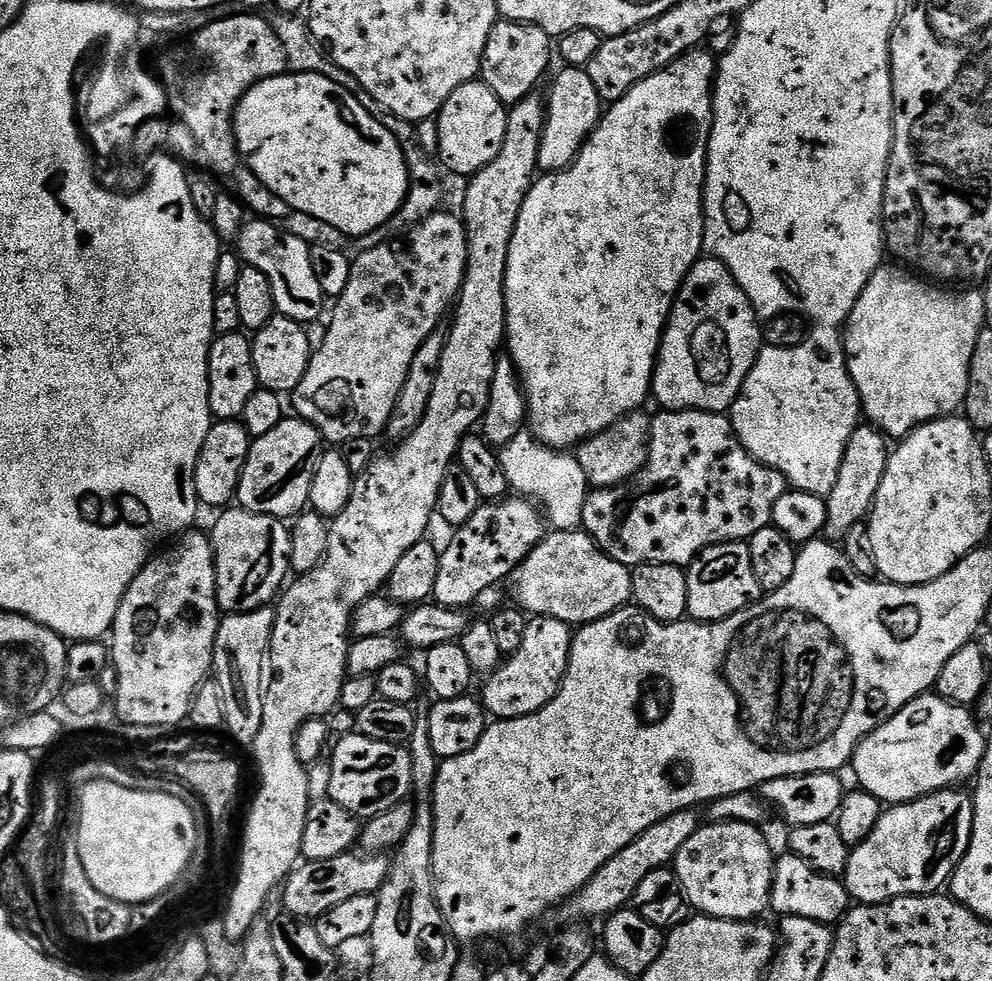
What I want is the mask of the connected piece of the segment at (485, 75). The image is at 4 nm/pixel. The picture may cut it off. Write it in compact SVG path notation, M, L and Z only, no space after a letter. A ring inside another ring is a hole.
M500 18L490 30L490 38L482 54L479 79L498 94L505 106L511 106L537 91L536 83L543 78L551 56L554 56L553 37L537 24L521 24L518 20Z

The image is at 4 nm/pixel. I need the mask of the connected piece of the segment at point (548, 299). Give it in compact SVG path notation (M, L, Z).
M693 50L685 52L679 56L673 64L663 68L661 72L650 74L638 86L634 86L620 100L611 101L603 113L600 125L589 135L588 140L582 146L582 150L577 154L575 162L568 168L563 168L561 172L549 172L537 175L532 181L532 188L526 194L526 202L522 202L522 210L518 214L518 226L514 226L514 238L510 238L510 254L506 262L506 286L504 287L504 297L506 298L506 326L504 335L506 337L506 352L510 357L513 366L520 373L520 382L524 389L524 399L528 401L527 423L533 436L542 444L547 444L549 448L557 450L572 450L584 443L584 441L597 436L602 430L606 430L614 422L618 422L623 416L630 412L635 412L641 407L644 399L649 399L652 390L652 374L656 370L656 358L660 350L660 339L664 337L664 327L668 325L668 316L672 313L672 304L676 300L676 295L680 293L682 282L696 261L701 259L704 247L704 175L706 174L706 162L708 161L708 139L712 129L712 94L714 91L714 81L716 79L716 69L718 67L717 57L711 56L705 50Z

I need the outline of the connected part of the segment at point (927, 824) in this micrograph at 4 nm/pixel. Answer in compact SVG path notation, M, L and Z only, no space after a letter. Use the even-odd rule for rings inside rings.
M960 786L943 788L941 792L931 792L928 796L919 796L906 804L894 804L881 811L874 830L866 839L855 845L848 853L848 865L843 874L844 887L849 897L857 905L884 904L899 896L931 896L939 893L940 888L949 883L952 871L966 854L974 826L971 791L963 792Z

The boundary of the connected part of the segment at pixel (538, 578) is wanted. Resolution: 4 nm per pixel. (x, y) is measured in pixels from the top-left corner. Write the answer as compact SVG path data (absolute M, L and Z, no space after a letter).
M583 530L549 531L536 549L516 568L519 607L533 617L549 616L569 626L583 626L617 612L632 600L631 571L610 558Z

